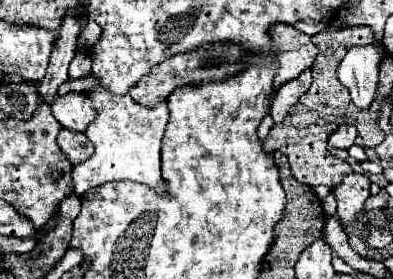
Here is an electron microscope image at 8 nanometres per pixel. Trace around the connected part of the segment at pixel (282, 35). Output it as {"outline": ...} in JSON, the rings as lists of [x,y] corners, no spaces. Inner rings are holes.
{"outline":[[[274,24],[272,32],[272,50],[278,58],[278,74],[274,78],[274,90],[288,80],[294,80],[300,72],[312,66],[318,50],[312,42],[312,36],[302,34],[290,24]]]}

